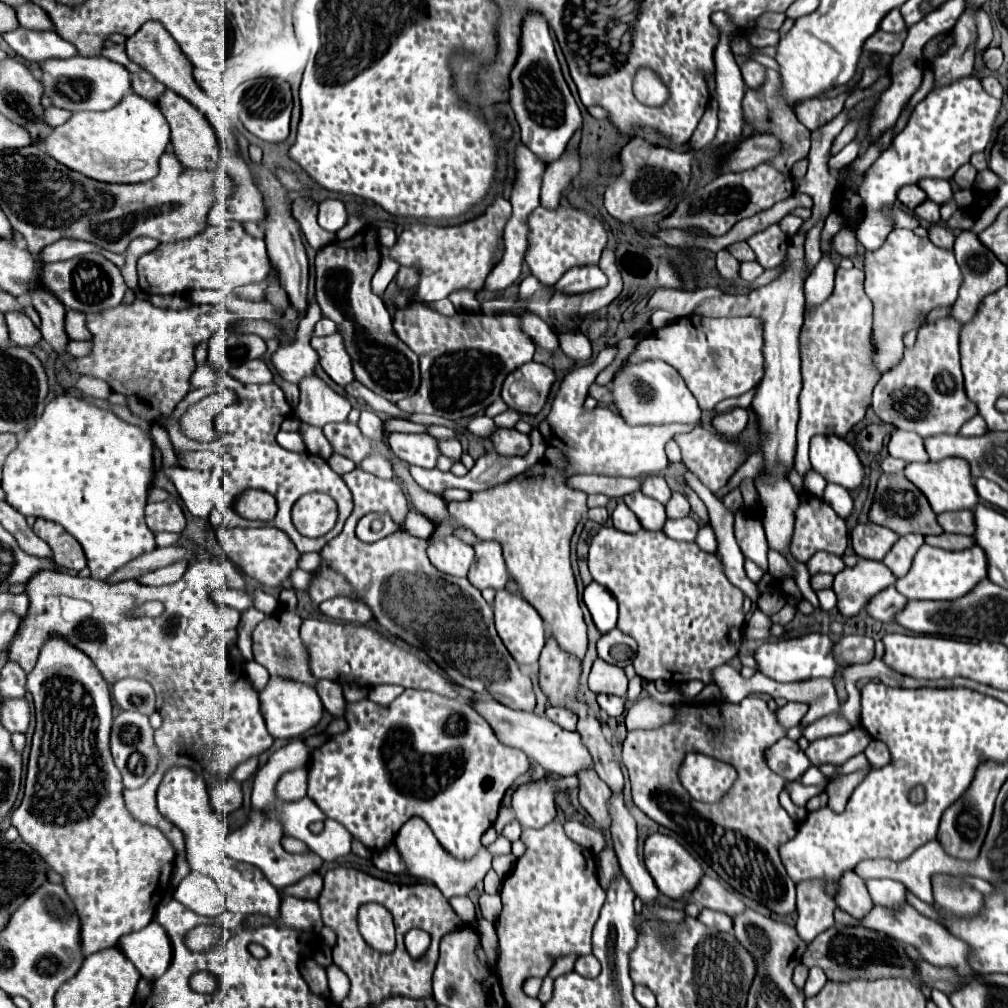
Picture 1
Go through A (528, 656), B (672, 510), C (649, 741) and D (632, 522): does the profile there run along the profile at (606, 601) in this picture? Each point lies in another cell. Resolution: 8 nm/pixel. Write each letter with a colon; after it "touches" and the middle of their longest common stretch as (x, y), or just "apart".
A: apart
B: apart
C: apart
D: apart

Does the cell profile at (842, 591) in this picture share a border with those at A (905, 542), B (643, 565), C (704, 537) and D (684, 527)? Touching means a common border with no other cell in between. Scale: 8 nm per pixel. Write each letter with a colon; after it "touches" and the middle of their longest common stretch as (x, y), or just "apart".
A: touches (889, 569)
B: apart
C: apart
D: apart

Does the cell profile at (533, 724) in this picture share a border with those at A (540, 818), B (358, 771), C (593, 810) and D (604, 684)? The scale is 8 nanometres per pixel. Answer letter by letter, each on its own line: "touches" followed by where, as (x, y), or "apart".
A: touches (560, 775)
B: touches (494, 732)
C: touches (583, 768)
D: apart

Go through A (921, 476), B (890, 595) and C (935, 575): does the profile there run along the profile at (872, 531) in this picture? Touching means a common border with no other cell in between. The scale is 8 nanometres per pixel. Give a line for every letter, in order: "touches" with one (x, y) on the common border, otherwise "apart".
A: apart
B: apart
C: apart

